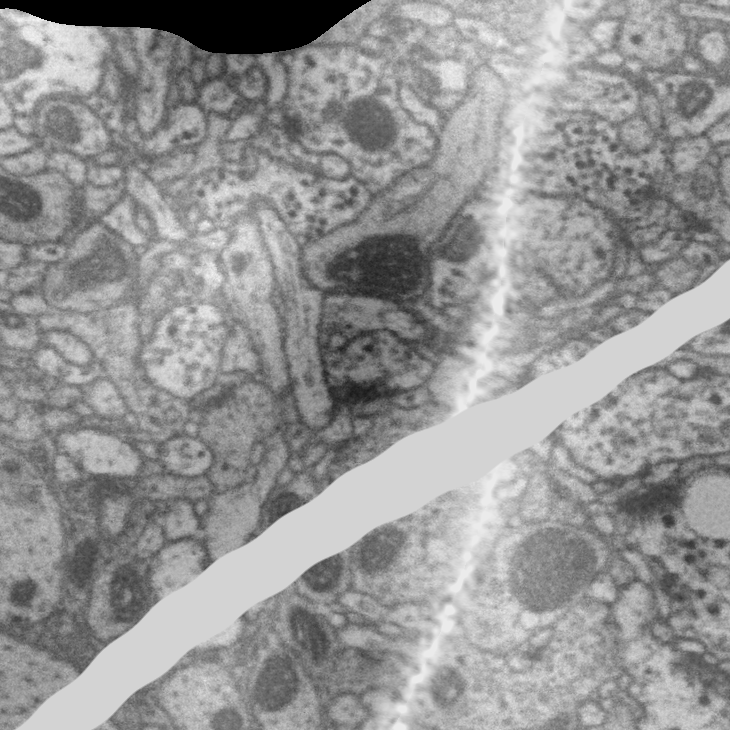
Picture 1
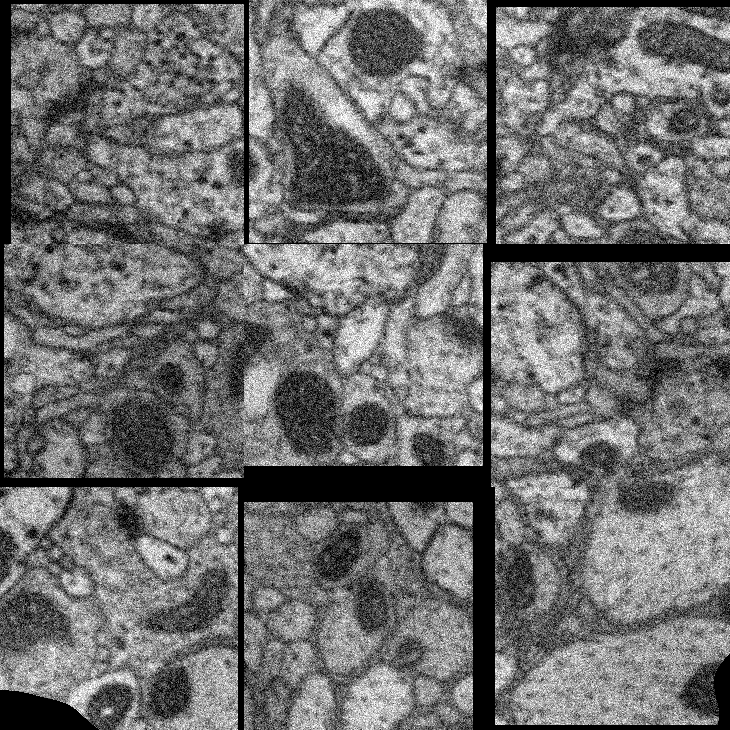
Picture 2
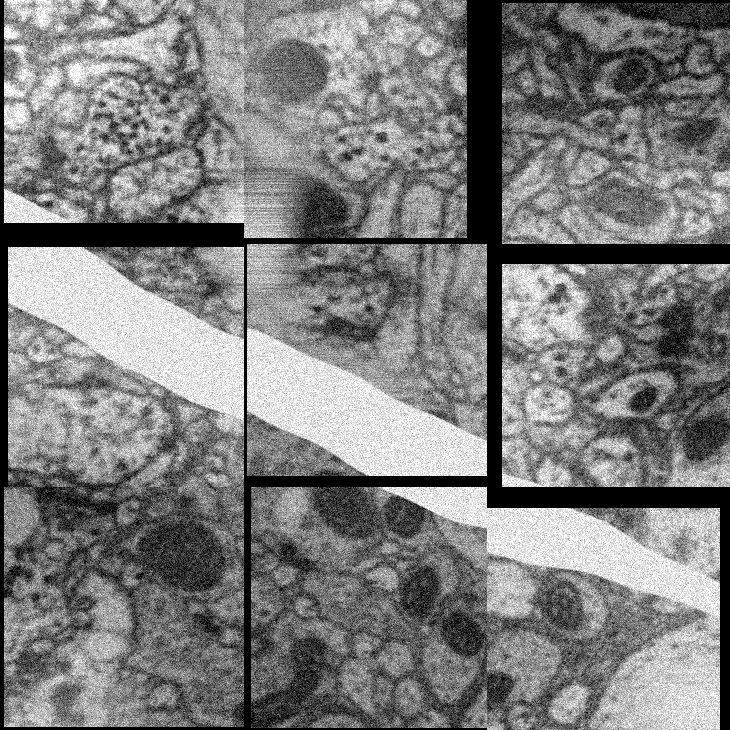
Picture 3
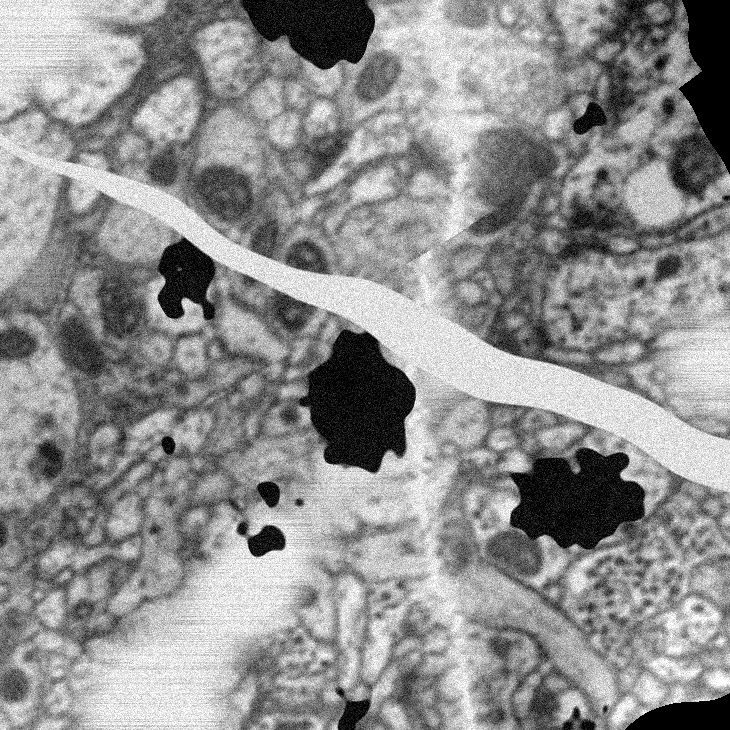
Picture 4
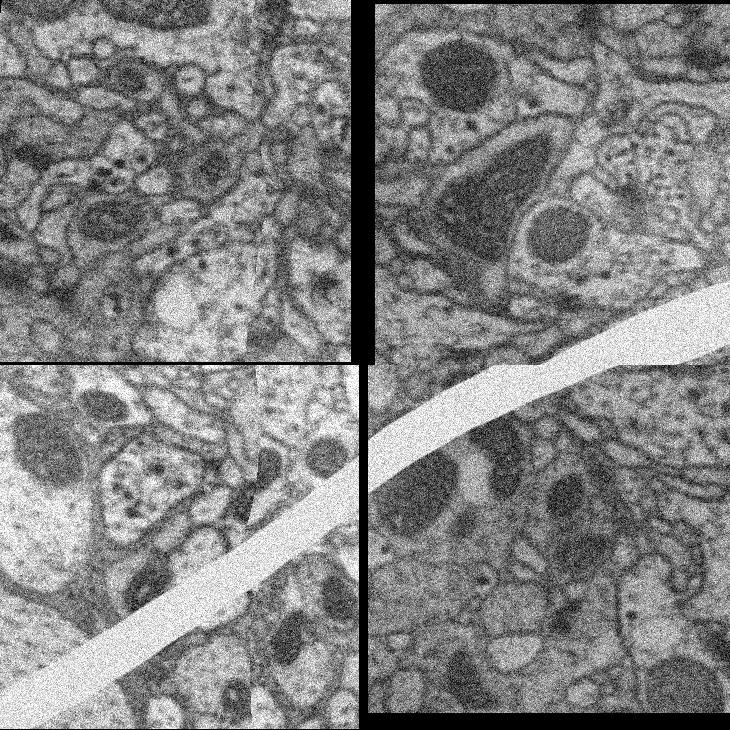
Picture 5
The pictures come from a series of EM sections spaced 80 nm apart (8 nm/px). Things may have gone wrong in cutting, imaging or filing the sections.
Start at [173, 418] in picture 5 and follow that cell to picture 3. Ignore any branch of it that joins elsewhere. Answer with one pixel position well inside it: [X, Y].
[548, 404]

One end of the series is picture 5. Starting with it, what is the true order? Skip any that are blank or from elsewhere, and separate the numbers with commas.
5, 2, 3, 1, 4

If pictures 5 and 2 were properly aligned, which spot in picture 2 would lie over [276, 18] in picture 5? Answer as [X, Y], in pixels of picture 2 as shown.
[551, 52]

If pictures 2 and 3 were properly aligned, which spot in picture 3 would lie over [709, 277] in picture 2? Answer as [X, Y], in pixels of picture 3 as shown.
[703, 198]

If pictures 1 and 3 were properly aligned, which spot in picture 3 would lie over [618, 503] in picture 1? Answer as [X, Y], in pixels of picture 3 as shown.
[106, 504]

